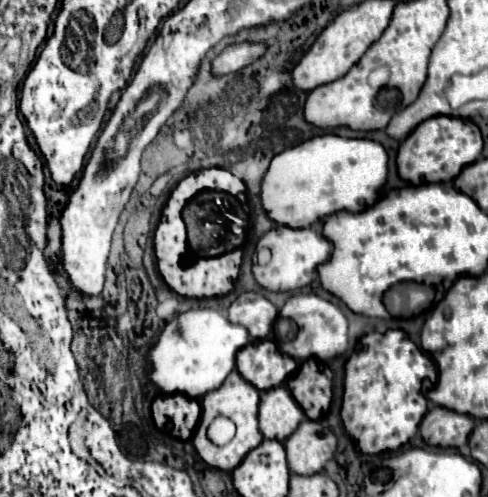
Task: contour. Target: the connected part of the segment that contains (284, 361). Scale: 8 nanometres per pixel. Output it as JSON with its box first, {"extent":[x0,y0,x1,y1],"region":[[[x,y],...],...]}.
{"extent":[236,340,298,390],"region":[[[252,340],[238,352],[236,368],[258,390],[270,390],[284,384],[296,372],[298,362],[278,352],[272,340]]]}

